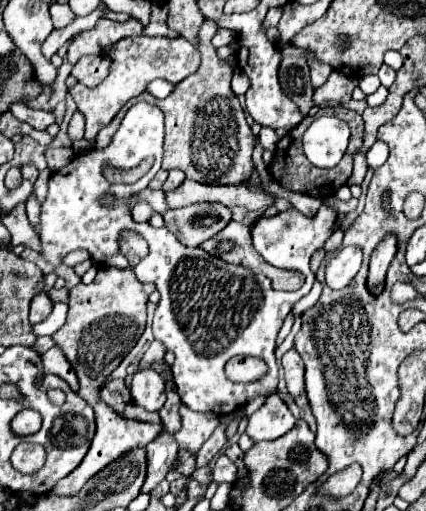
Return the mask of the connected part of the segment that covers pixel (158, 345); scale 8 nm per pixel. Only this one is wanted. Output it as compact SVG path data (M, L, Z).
M153 341L153 343L149 345L149 349L145 351L145 355L143 355L143 359L141 359L139 363L141 363L143 367L149 367L151 363L161 363L163 367L167 367L165 361L163 361L163 355L165 355L163 343L161 343L161 341Z

